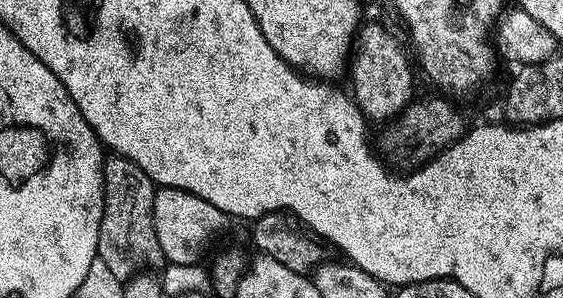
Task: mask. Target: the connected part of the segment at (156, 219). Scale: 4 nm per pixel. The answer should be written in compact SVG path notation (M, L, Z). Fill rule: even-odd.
M161 187L153 199L153 227L160 243L163 258L173 266L195 266L201 262L204 247L216 236L222 234L230 223L230 217L216 205L209 204L202 197L186 190Z

